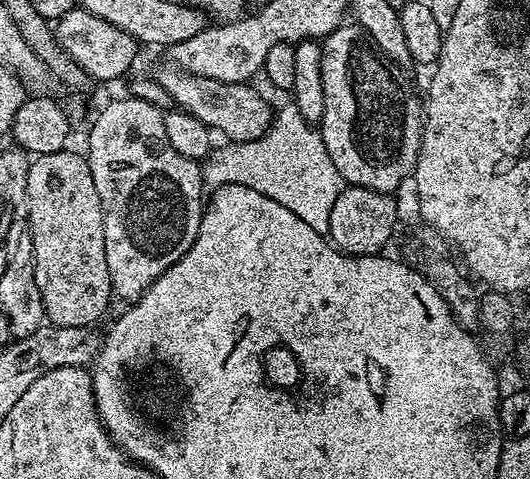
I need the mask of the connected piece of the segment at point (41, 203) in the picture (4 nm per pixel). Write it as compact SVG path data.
M68 152L39 154L28 167L28 182L25 185L25 194L26 202L28 201L28 225L32 228L32 234L30 234L32 243L32 270L36 276L36 286L44 304L47 320L54 326L74 325L88 327L91 326L91 321L96 321L103 315L104 308L108 305L108 293L110 297L108 264L106 263L106 251L104 250L104 210L100 208L98 191L94 187L94 179L90 175L90 167L87 160L81 154L79 157L76 153Z

